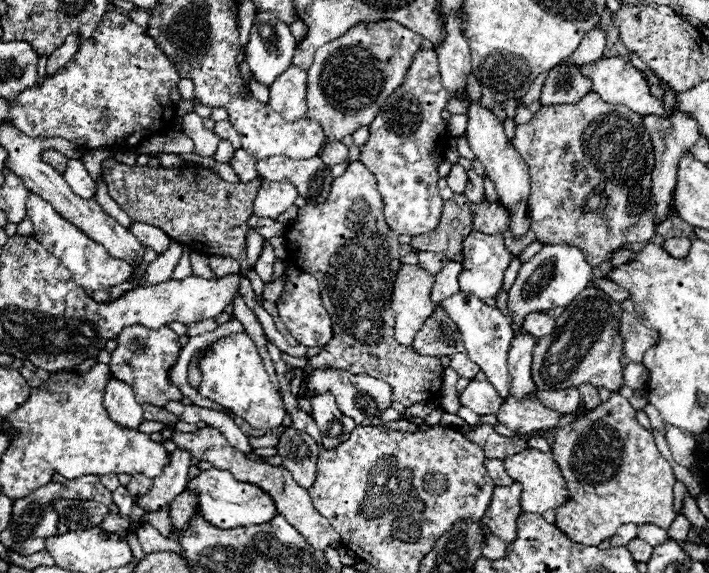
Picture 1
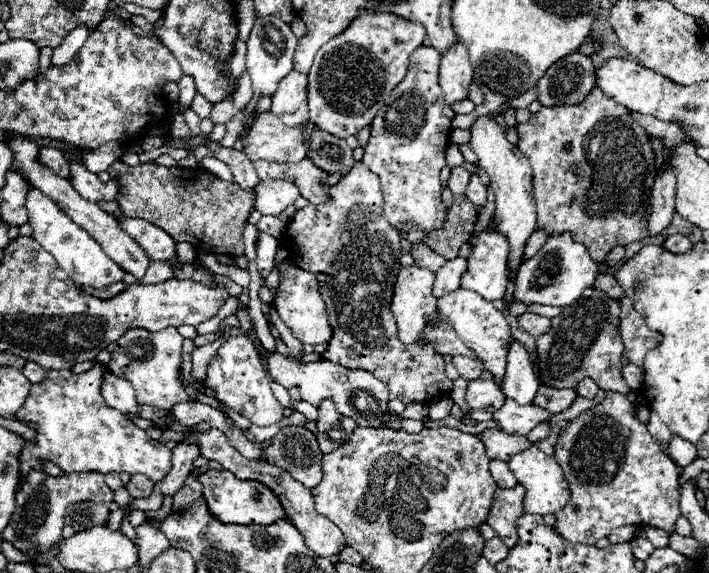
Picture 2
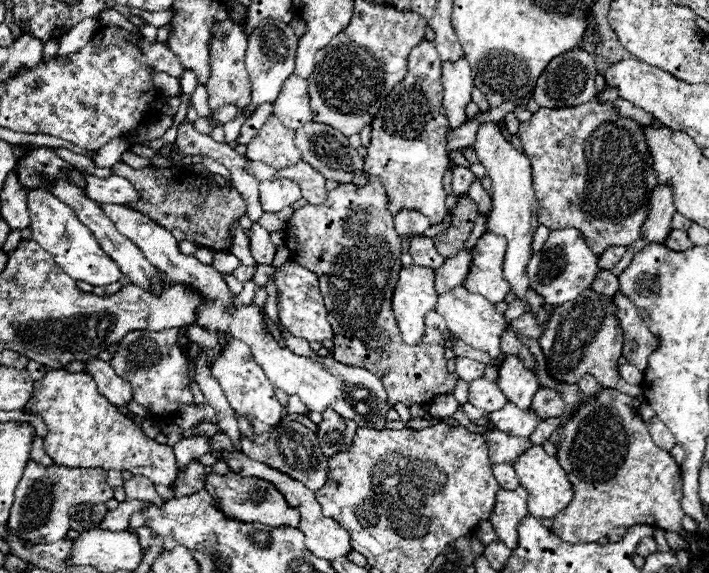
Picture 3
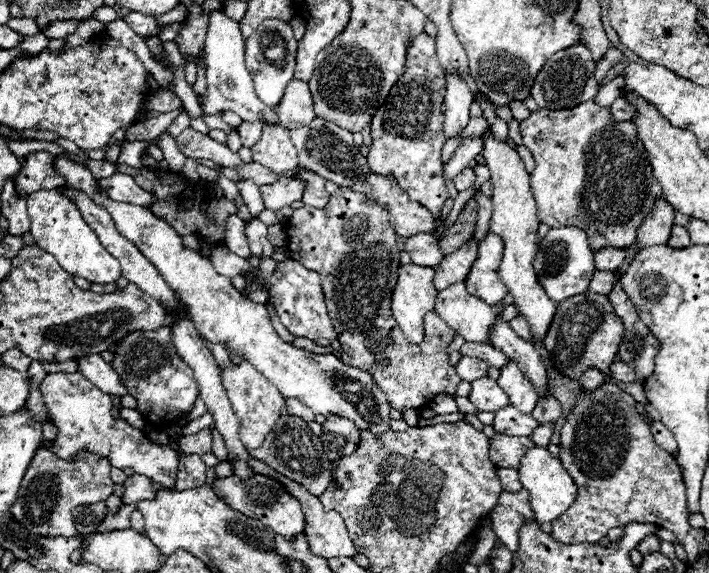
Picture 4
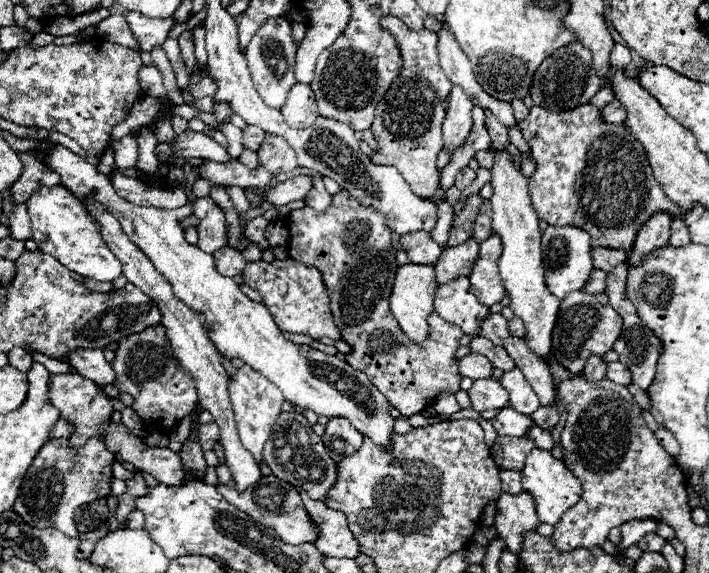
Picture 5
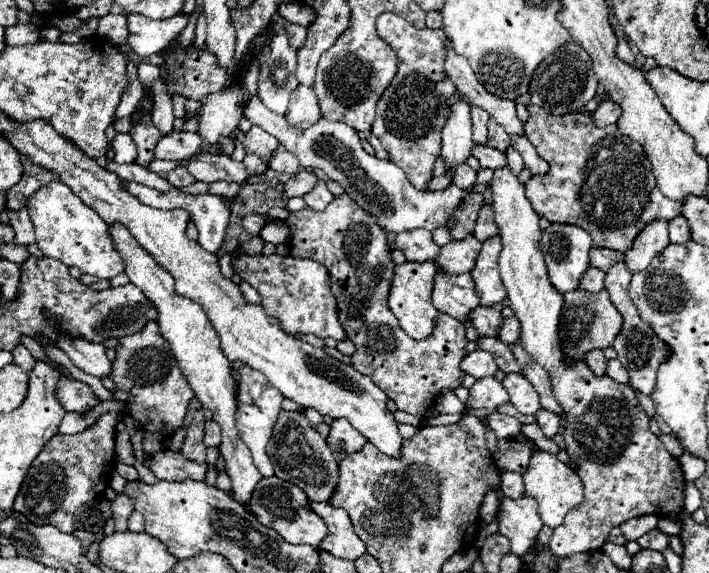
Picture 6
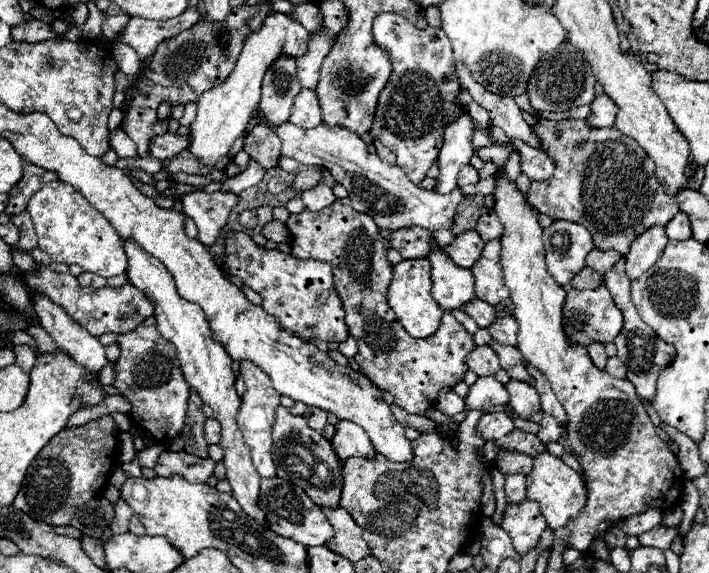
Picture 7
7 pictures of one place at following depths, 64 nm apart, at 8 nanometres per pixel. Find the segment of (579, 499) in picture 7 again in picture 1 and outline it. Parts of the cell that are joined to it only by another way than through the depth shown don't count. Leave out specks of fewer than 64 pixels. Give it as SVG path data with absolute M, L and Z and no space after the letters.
M526 448L524 452L506 458L504 464L506 464L506 472L510 472L510 476L522 484L522 512L544 514L546 510L560 508L568 500L566 482L550 452L546 454L546 452L540 452L534 448Z

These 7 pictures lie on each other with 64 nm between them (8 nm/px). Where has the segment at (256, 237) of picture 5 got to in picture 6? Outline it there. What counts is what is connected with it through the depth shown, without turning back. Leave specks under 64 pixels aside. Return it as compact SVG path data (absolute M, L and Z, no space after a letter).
M246 214L244 218L242 218L242 228L248 232L248 234L252 234L252 236L258 236L260 234L260 230L264 228L264 218L262 216L258 216L258 214Z

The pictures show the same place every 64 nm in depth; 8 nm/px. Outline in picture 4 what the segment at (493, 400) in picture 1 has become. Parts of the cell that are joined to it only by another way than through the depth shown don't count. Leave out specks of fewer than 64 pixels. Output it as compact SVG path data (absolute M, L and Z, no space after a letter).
M488 376L472 382L472 390L468 398L480 412L496 412L508 404L506 392L498 386L496 380Z

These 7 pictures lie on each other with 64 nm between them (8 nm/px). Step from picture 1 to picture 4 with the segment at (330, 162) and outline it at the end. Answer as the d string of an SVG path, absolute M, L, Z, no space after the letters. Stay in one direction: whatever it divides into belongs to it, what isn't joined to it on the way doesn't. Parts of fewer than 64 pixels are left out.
M316 118L312 124L308 124L304 128L290 130L290 140L292 140L294 148L298 150L298 166L324 176L324 178L336 182L338 186L346 186L346 188L352 188L354 192L366 194L368 200L374 200L378 206L382 206L390 212L390 216L392 216L390 224L394 226L394 232L398 236L412 236L416 232L432 232L434 230L432 212L426 206L412 202L392 174L378 176L368 168L368 160L366 160L366 156L360 154L358 146L352 142L350 130L340 128L334 122Z

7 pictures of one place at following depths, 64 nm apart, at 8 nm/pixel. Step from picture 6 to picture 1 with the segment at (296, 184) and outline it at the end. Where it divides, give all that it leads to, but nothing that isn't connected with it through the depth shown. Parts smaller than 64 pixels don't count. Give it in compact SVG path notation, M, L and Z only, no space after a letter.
M262 182L258 196L254 200L252 212L260 218L276 220L282 212L286 212L294 200L298 198L298 190L290 182Z

